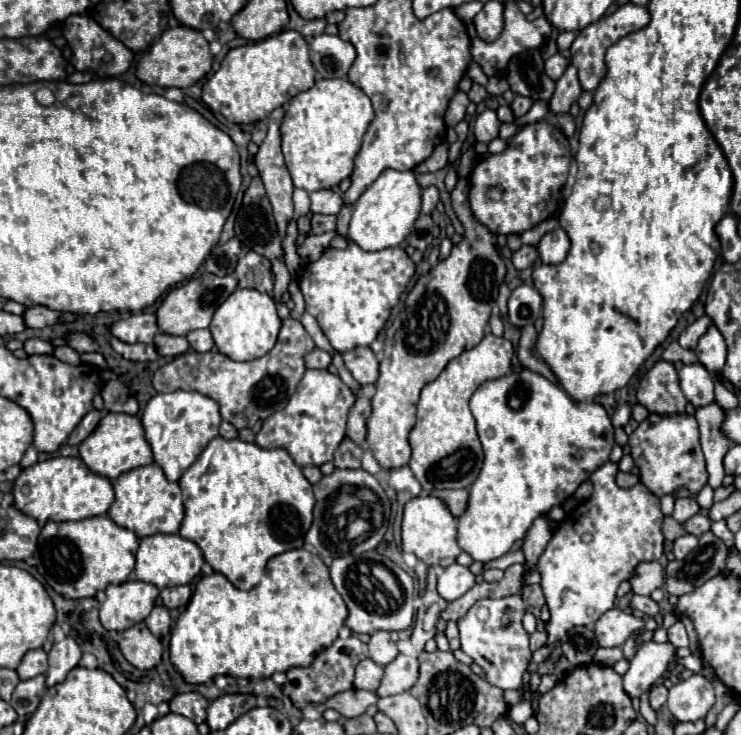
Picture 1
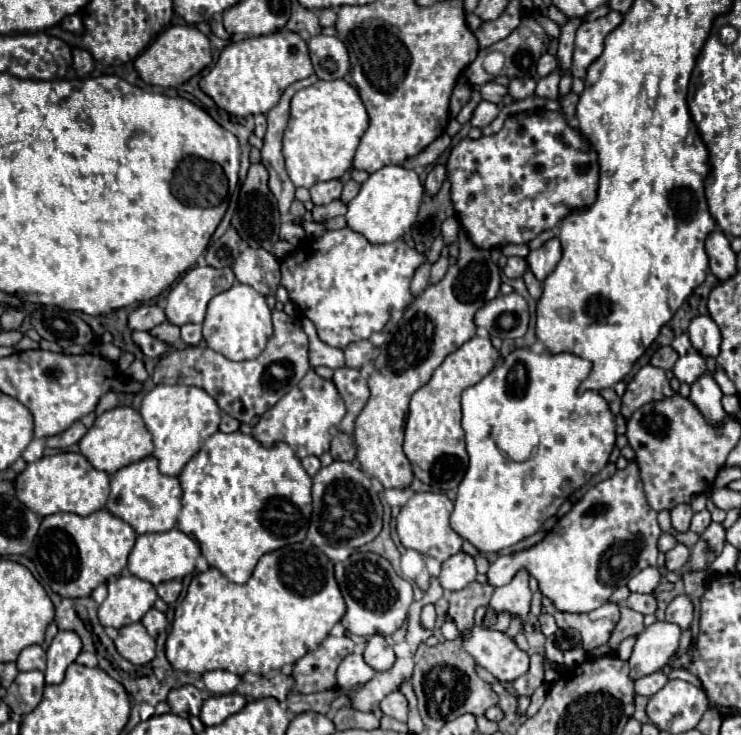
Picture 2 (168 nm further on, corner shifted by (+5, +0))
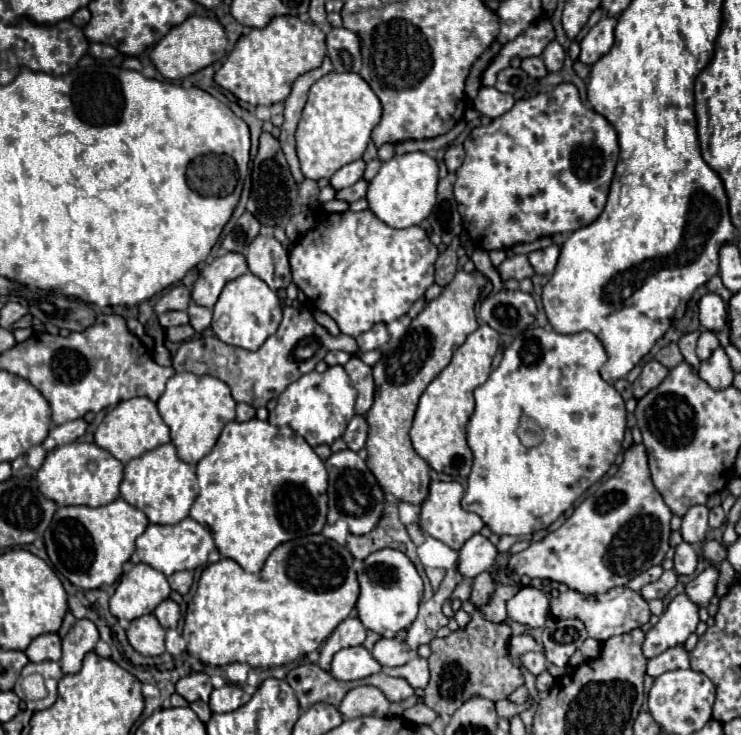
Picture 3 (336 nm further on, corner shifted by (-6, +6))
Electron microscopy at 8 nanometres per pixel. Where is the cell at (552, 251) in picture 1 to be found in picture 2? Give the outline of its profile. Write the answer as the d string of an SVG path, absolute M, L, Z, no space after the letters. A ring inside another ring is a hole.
M557 237L549 239L543 247L535 249L527 255L529 269L535 273L535 277L539 281L543 281L557 267L559 261L561 261L561 243Z

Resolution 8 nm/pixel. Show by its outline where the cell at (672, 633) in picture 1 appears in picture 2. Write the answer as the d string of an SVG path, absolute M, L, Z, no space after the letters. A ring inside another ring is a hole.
M679 595L669 603L667 613L665 613L665 621L679 625L681 631L685 631L691 625L691 621L693 621L693 605L691 605L687 595Z

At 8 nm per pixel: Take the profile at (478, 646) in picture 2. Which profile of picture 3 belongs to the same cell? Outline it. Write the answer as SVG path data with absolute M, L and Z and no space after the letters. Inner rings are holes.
M524 653L520 657L520 663L532 673L532 675L540 675L546 671L546 657L544 653Z

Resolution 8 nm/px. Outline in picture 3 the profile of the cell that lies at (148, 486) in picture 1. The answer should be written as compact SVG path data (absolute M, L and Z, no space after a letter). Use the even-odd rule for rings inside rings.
M172 443L160 445L124 467L124 481L120 483L120 495L130 505L136 505L140 511L146 513L150 523L158 525L174 525L188 517L190 505L196 499L198 479L196 479L196 467L182 461L176 453L176 447Z

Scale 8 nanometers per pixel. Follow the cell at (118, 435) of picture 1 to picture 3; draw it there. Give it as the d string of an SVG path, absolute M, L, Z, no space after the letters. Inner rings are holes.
M134 397L118 403L114 409L106 413L104 421L94 431L94 441L102 449L110 451L118 461L128 463L130 459L144 455L146 451L152 451L164 443L170 443L170 429L160 417L154 401L150 401L148 397Z

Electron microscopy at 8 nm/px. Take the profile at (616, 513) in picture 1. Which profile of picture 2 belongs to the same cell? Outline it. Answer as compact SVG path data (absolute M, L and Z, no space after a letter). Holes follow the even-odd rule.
M629 461L627 469L591 487L537 545L515 555L497 557L487 571L487 581L493 587L501 587L515 571L525 567L539 581L539 591L553 601L557 611L589 613L607 603L617 587L627 585L633 573L657 565L659 535L657 513L643 495L637 463Z

